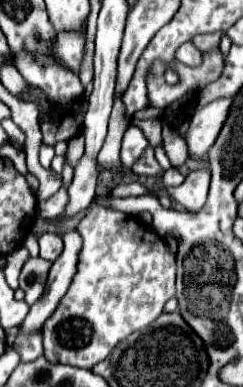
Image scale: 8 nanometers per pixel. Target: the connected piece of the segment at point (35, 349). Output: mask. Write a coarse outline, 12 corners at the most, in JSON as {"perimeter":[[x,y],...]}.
{"perimeter":[[19,333],[17,349],[23,363],[43,355],[41,333]]}

